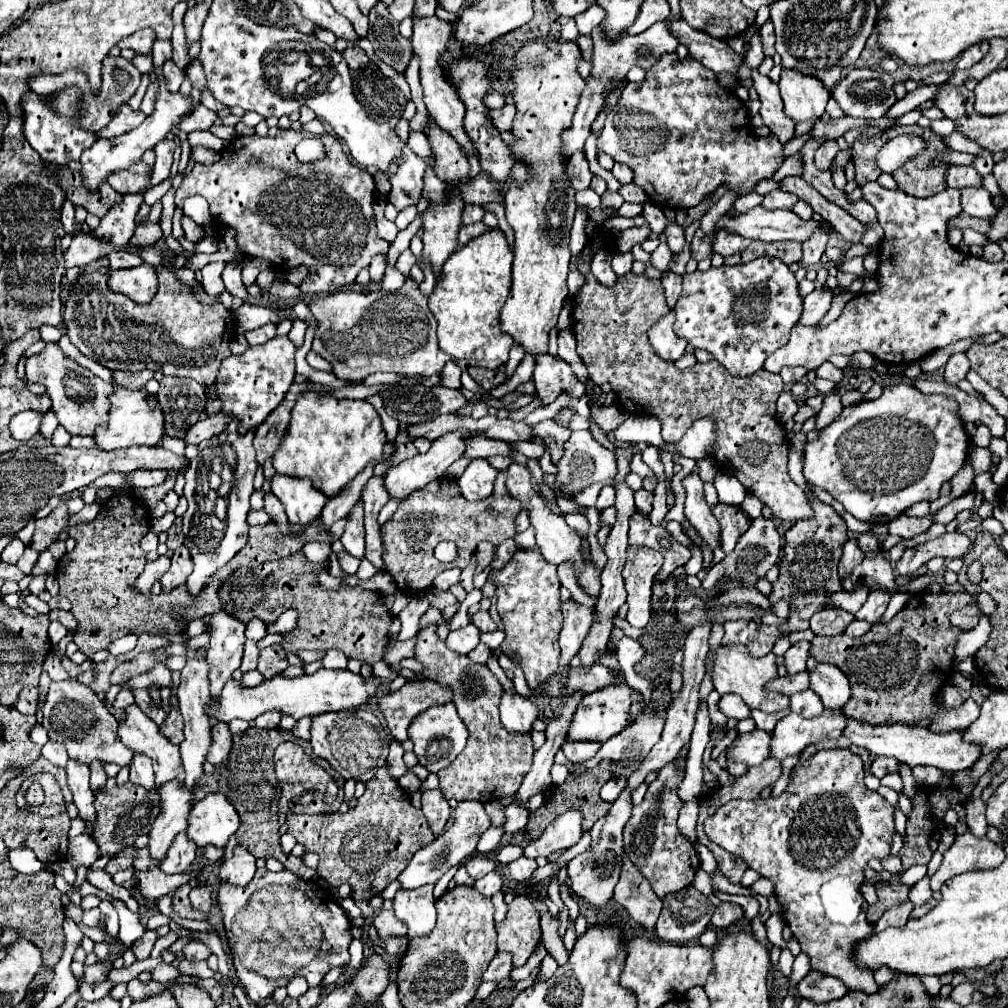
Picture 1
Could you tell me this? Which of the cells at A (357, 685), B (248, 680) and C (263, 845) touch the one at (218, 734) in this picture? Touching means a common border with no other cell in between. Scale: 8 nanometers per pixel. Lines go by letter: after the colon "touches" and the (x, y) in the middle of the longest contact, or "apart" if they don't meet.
A: touches (221, 721)
B: apart
C: touches (229, 753)

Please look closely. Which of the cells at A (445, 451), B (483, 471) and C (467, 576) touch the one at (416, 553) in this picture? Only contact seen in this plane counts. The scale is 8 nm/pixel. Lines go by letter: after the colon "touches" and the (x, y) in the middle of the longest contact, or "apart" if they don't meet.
A: touches (408, 496)
B: touches (479, 499)
C: touches (469, 560)

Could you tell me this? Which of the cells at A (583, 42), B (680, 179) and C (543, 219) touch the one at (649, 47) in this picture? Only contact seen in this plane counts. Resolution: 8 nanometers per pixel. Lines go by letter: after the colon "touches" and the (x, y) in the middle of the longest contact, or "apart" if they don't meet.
A: touches (593, 48)
B: touches (659, 59)
C: touches (571, 122)

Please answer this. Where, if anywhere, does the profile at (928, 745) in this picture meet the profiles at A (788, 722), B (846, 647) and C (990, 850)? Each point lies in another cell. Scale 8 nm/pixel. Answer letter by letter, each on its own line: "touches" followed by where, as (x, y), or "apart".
A: touches (845, 725)
B: touches (885, 723)
C: apart

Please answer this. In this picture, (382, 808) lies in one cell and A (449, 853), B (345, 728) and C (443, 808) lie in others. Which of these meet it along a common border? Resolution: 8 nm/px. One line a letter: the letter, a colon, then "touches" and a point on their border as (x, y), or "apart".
A: touches (412, 856)
B: touches (375, 773)
C: touches (427, 823)

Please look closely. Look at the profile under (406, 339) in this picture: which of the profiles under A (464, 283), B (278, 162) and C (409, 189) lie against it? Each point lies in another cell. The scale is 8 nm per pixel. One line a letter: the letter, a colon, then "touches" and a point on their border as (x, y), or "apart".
A: touches (436, 330)
B: touches (329, 293)
C: apart

